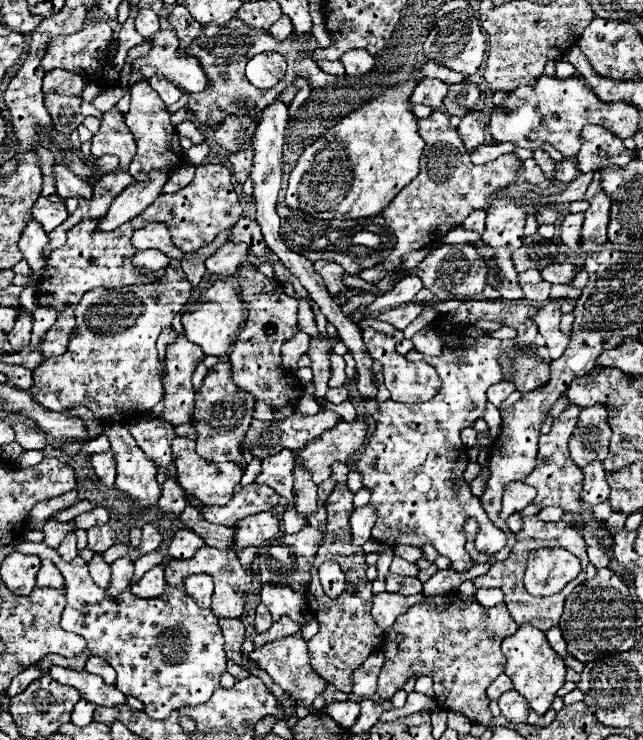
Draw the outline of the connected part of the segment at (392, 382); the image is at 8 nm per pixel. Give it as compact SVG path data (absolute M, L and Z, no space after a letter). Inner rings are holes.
M367 328L361 333L370 357L372 357L374 361L380 361L382 367L384 367L384 373L382 373L382 375L384 375L384 383L386 383L386 387L390 389L394 401L400 401L400 403L420 403L420 401L432 399L432 397L440 391L442 381L440 381L440 377L434 367L424 361L408 363L406 357L402 357L402 355L394 349L394 343L392 343L392 341L395 341L395 339L393 336L387 336L372 328ZM382 336L391 337L391 341L372 339L374 337L381 338Z

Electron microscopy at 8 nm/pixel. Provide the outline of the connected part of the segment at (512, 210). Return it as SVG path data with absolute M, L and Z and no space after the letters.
M496 197L490 203L488 211L486 211L486 229L482 233L482 239L484 239L486 245L496 249L496 271L502 277L502 283L500 283L498 291L500 291L502 299L524 299L524 293L522 293L522 289L518 285L518 273L516 273L516 269L512 265L510 255L512 255L512 251L516 251L522 245L522 237L524 237L522 231L524 231L526 217L528 217L526 211L520 205L516 205L516 201L510 199L510 197Z

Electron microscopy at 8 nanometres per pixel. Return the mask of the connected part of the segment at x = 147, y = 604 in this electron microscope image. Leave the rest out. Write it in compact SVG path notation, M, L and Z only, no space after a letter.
M21 541L15 549L51 560L62 571L68 605L60 625L84 637L92 655L106 659L116 669L116 687L124 695L140 699L148 717L166 719L180 707L206 703L220 687L220 677L226 671L226 653L218 619L210 609L200 609L184 593L184 587L166 585L164 595L152 601L138 599L128 589L118 599L112 599L92 581L82 557L66 563L44 542Z

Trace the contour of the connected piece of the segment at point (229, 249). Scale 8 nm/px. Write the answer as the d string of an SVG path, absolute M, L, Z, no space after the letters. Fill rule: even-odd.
M228 241L214 255L206 259L204 264L211 273L232 277L246 259L248 259L248 245ZM218 263L220 263L220 267L218 267Z

